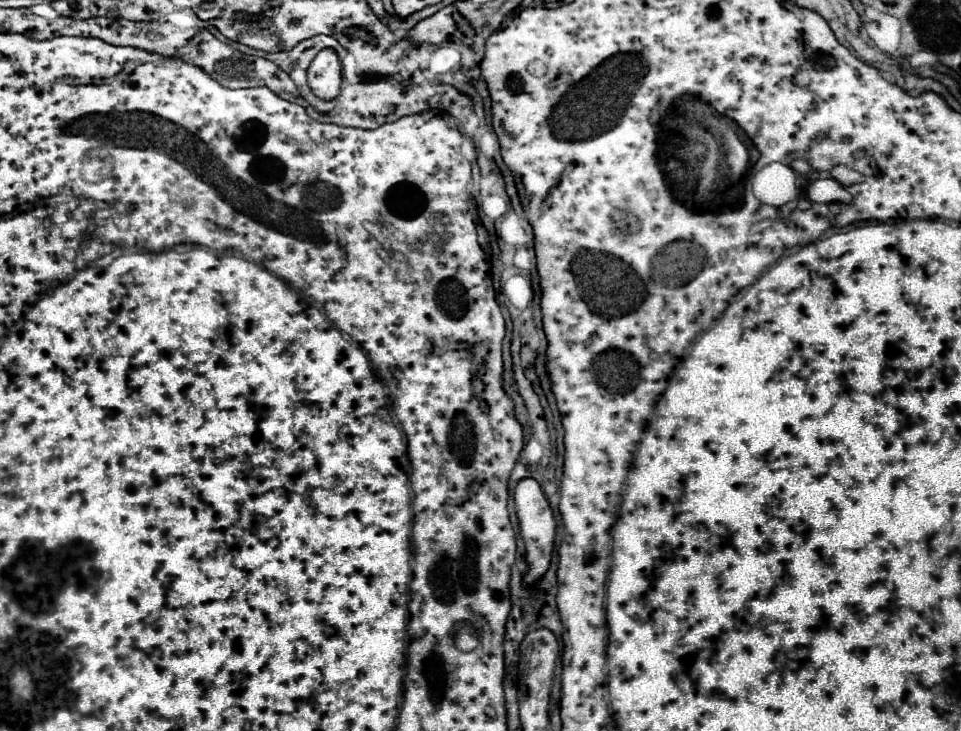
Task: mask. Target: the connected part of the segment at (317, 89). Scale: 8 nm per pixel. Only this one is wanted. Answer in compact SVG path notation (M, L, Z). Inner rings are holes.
M324 48L322 52L318 52L308 68L308 82L312 92L324 100L332 100L338 96L342 84L342 64L332 48Z

